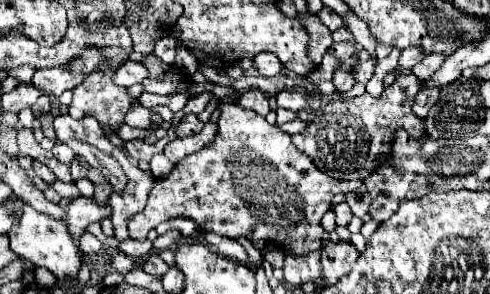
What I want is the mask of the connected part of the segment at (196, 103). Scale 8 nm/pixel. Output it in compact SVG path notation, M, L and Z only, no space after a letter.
M203 91L203 93L199 93L199 95L191 95L189 101L187 101L187 105L185 105L179 113L173 115L173 123L177 125L177 121L179 121L181 117L189 115L189 113L201 113L211 99L213 99L213 93L209 93L209 91Z

